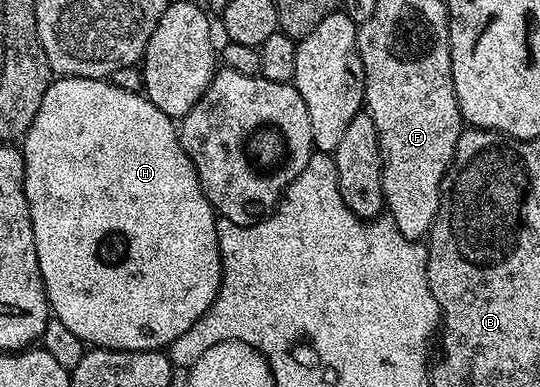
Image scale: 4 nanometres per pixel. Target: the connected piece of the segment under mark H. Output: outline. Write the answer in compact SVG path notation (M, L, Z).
M62 76L54 79L53 83L49 85L47 94L43 94L43 102L39 102L39 114L35 114L35 122L31 122L31 126L25 135L23 151L25 154L25 193L27 194L27 206L31 214L31 226L35 234L35 254L39 258L39 270L43 278L43 286L49 299L52 315L59 322L63 322L63 326L67 326L67 330L71 330L71 334L75 334L82 344L94 348L110 348L111 350L123 350L124 352L155 352L168 349L170 344L177 341L183 334L187 334L187 330L191 330L191 326L195 326L195 322L199 322L204 318L205 312L211 306L211 302L215 302L217 291L221 285L221 251L219 250L219 238L217 237L219 217L213 211L213 207L209 205L209 200L205 197L205 192L201 188L201 180L193 168L193 163L189 161L185 147L181 144L179 128L174 117L163 114L163 110L159 110L159 106L151 103L141 92L119 90L119 86L115 86L108 79L92 80L82 76Z

